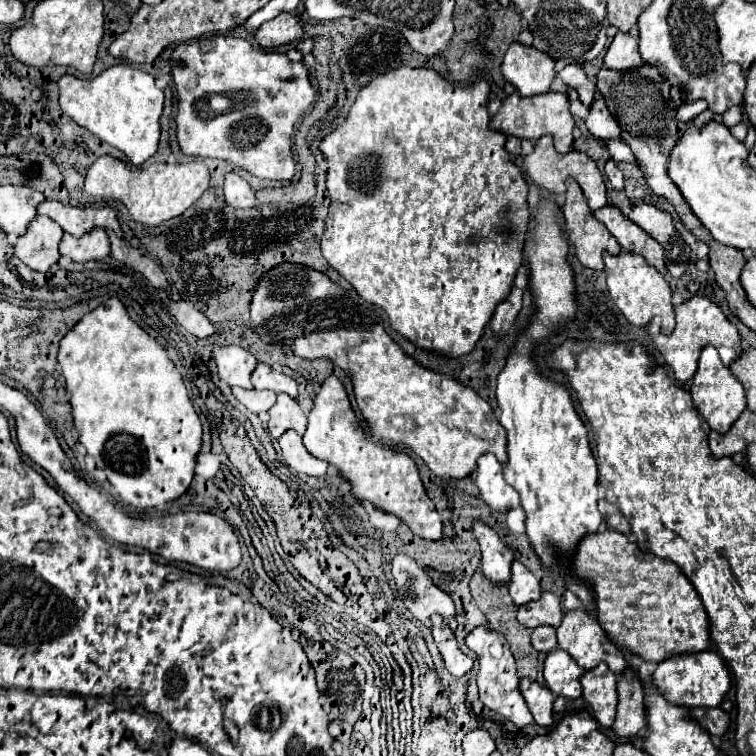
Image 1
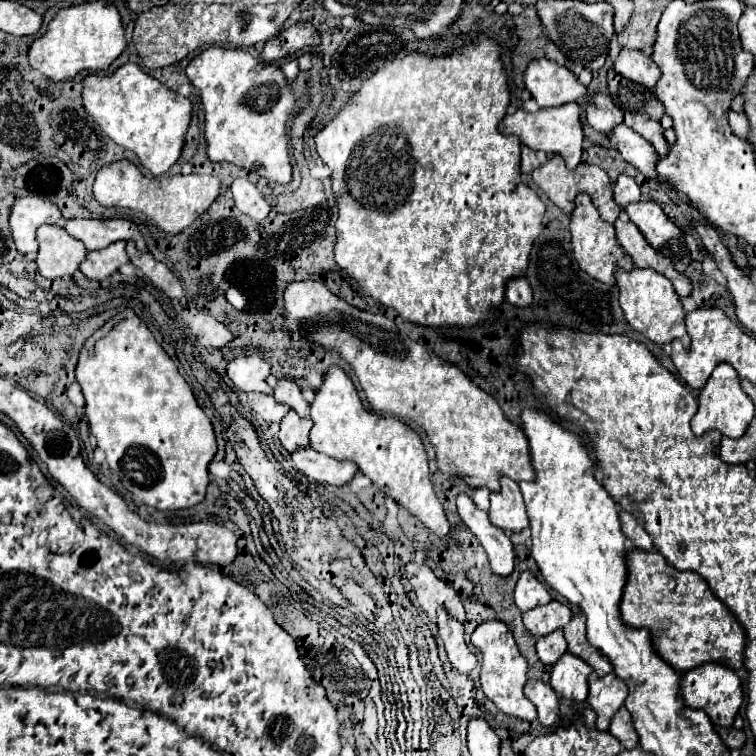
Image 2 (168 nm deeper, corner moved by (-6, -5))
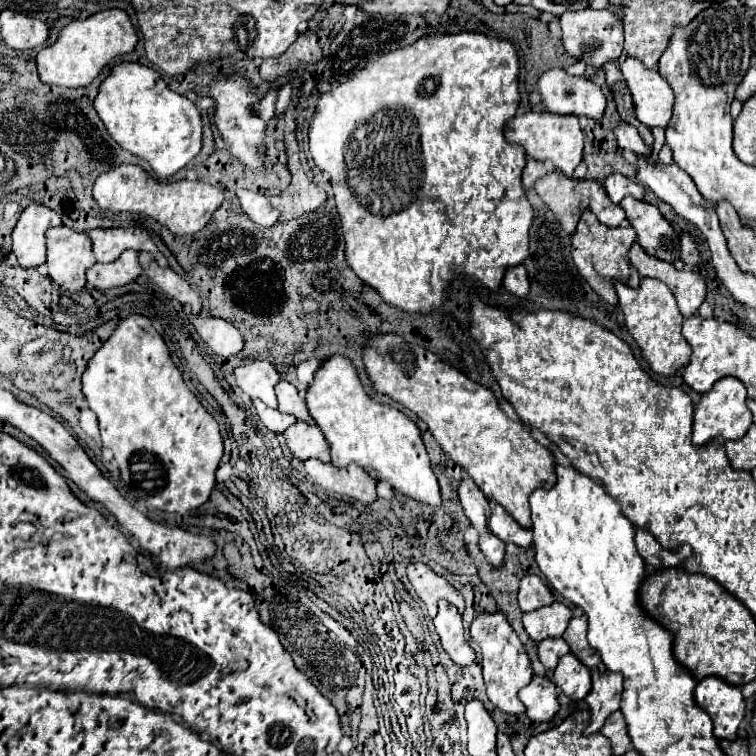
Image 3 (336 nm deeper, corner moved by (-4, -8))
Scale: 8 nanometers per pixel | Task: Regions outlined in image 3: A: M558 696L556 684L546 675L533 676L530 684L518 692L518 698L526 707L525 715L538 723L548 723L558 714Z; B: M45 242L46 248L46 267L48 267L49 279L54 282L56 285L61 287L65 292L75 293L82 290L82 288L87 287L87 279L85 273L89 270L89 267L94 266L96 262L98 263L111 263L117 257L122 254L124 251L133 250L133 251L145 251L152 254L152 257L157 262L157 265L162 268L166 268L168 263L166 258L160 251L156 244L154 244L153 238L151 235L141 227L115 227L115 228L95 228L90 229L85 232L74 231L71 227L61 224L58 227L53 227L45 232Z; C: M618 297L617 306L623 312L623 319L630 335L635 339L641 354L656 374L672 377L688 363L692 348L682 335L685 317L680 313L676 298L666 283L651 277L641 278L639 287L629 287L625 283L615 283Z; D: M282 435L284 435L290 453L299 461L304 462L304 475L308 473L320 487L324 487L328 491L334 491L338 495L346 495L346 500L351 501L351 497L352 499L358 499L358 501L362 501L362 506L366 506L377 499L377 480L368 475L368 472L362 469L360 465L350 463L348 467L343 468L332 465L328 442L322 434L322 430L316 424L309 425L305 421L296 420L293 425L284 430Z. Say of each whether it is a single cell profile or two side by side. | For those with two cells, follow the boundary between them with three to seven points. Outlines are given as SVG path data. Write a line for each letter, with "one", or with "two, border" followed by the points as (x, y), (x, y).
A: one
B: two, border (85, 232), (91, 245), (91, 251), (97, 261)
C: one
D: two, border (303, 461), (314, 457), (324, 462), (330, 462)

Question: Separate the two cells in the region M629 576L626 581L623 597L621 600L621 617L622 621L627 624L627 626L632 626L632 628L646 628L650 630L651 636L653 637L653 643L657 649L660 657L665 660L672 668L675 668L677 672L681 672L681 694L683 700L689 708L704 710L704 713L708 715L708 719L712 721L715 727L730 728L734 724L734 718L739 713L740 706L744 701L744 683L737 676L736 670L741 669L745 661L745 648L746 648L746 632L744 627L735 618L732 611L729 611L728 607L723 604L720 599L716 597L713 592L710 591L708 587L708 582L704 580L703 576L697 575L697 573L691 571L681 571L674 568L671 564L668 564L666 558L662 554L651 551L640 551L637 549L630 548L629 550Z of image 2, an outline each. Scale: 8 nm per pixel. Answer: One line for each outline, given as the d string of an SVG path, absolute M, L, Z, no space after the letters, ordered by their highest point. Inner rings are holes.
M629 550L629 576L621 600L621 617L627 626L650 630L660 657L677 672L686 673L708 662L723 664L731 670L741 669L745 661L746 632L732 611L716 597L703 576L681 571L668 564L662 554L651 551Z
M708 662L681 675L681 694L689 708L704 710L708 719L715 727L730 728L734 724L734 718L739 713L744 701L744 683L737 676L736 671Z

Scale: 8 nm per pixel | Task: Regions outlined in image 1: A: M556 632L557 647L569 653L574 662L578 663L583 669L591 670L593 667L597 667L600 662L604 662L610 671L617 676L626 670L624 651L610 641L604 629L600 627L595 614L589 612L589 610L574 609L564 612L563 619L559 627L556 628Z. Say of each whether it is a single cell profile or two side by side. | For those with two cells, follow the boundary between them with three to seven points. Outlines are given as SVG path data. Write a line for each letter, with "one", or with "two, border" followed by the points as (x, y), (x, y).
A: one

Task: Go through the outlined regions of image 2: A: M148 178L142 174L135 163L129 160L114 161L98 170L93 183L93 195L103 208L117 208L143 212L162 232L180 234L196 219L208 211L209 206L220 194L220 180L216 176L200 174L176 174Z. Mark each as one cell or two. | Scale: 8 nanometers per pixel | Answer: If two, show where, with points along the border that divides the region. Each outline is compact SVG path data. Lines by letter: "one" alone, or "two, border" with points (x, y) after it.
A: one

